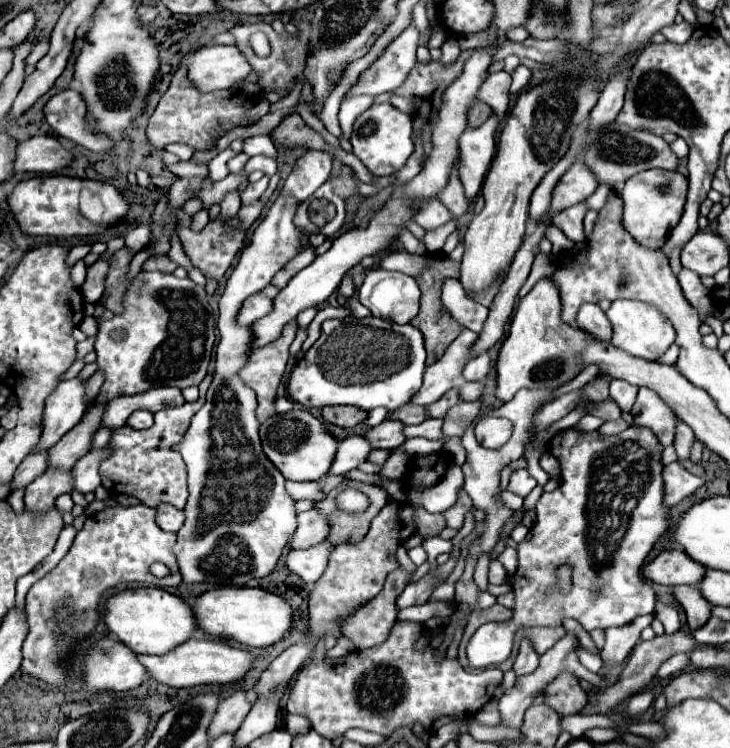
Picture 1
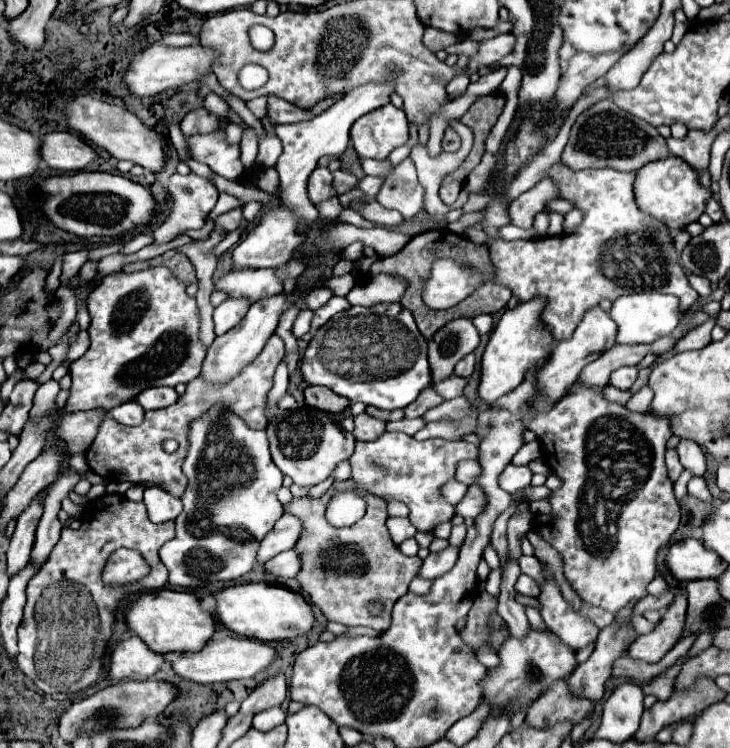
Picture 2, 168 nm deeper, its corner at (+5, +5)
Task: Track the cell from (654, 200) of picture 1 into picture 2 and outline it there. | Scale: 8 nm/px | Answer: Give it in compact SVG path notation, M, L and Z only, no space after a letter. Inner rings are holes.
M668 157L638 169L634 179L634 197L640 211L648 213L652 219L666 223L670 231L676 231L686 227L688 223L698 221L698 217L704 213L710 193L698 183L698 173L686 161L682 161L680 157Z

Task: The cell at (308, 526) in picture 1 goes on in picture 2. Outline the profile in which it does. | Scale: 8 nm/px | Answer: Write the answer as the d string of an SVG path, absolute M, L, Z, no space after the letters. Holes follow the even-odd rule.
M282 515L280 521L274 525L274 529L264 537L258 549L258 561L266 563L274 555L286 549L294 549L300 537L302 537L302 521L296 515Z

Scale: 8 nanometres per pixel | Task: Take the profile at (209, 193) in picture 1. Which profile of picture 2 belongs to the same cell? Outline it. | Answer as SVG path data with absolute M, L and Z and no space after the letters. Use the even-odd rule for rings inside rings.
M174 173L168 181L168 191L170 191L170 197L172 197L172 207L170 207L170 215L164 219L164 223L158 229L154 229L154 243L156 245L172 241L182 231L202 229L206 215L214 209L216 199L218 199L218 189L216 189L214 181L200 177L196 173L188 173L188 175Z

